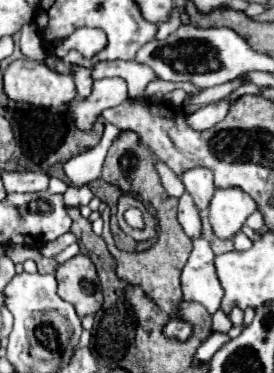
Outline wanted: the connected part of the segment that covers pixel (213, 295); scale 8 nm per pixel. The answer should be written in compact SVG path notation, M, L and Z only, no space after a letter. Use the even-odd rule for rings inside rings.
M204 238L194 242L192 254L182 270L182 292L184 298L196 298L196 302L204 304L210 314L220 308L224 288L216 276L212 248Z

